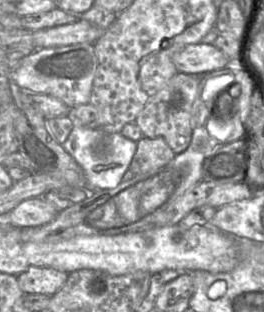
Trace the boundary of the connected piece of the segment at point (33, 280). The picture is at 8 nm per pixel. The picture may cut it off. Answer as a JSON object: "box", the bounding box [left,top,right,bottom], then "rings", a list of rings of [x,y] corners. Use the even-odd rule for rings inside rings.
{"box":[16,266,68,296],"rings":[[[31,266],[16,277],[18,285],[24,293],[52,296],[64,285],[68,273],[52,267]]]}

